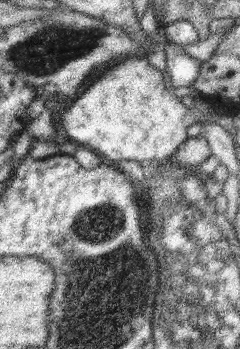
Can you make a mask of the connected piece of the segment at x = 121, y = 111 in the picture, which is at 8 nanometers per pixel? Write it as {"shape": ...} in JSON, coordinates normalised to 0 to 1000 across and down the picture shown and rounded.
{"shape":[[[533,163],[408,218],[254,330],[275,387],[325,418],[392,433],[446,467],[558,458],[592,470],[713,458],[750,413],[783,398],[775,370],[817,352],[817,321],[796,324],[754,298],[746,266],[704,246],[696,226],[679,206],[617,183],[604,163]]]}

